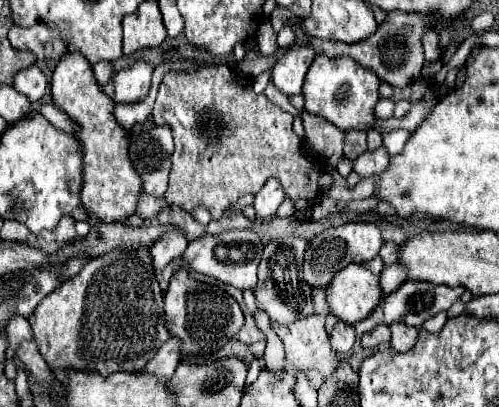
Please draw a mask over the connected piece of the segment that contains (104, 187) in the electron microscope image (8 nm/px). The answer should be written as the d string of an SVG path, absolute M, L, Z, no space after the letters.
M68 52L58 62L52 76L52 100L82 126L82 132L76 136L84 150L86 162L82 206L90 212L92 218L100 222L126 220L134 214L138 194L142 192L142 182L128 158L128 134L114 126L114 104L104 92L100 92L92 64L84 60L80 52Z

